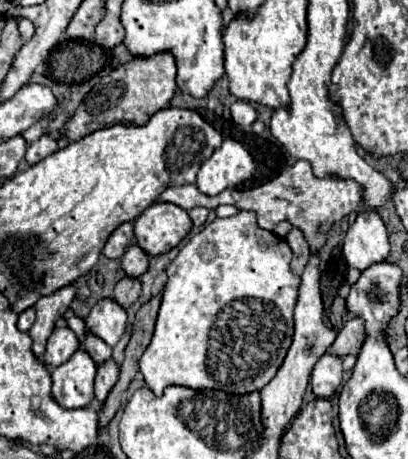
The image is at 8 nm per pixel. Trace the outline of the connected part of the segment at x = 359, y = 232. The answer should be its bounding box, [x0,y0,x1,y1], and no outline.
[343,210,389,272]

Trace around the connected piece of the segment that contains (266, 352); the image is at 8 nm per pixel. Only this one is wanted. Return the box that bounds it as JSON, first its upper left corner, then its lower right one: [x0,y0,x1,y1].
[139,212,301,396]

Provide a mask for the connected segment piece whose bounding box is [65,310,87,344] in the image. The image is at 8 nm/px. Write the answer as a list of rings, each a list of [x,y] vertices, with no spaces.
[[[67,310],[67,314],[65,314],[65,320],[67,320],[67,324],[69,324],[69,328],[77,334],[77,338],[81,340],[81,344],[85,342],[85,332],[87,332],[87,328],[85,328],[85,324],[83,324],[83,320],[81,318],[77,318],[71,310]]]

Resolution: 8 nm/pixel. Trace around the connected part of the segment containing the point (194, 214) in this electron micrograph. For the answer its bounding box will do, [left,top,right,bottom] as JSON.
[188,207,209,227]

